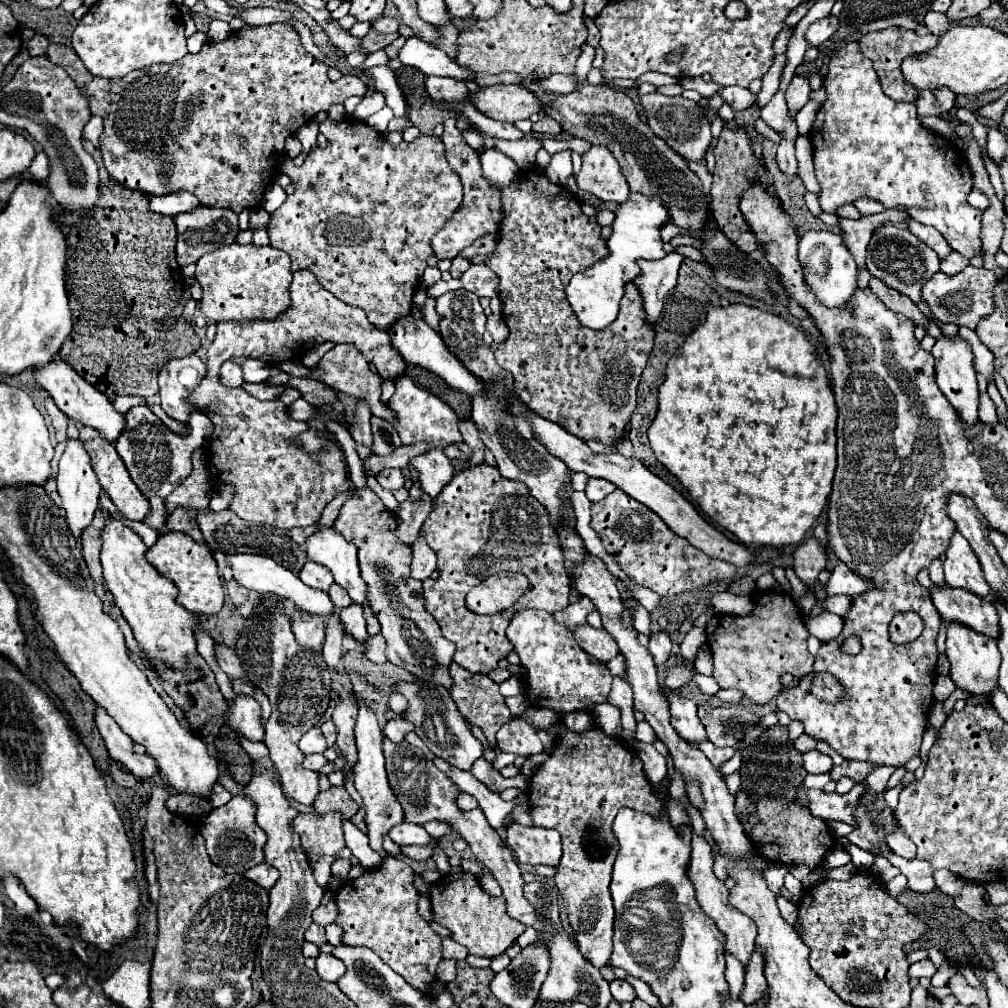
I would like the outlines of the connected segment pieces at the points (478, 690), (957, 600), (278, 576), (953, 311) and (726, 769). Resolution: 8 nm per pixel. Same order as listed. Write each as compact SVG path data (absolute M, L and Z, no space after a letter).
M454 663L450 665L450 675L454 679L452 699L454 699L456 707L460 709L460 713L464 715L464 719L468 723L472 723L472 725L476 725L476 727L480 727L484 731L484 735L488 739L488 745L492 749L496 749L496 733L498 733L498 729L506 721L512 719L510 711L508 711L508 707L504 703L504 697L498 691L498 685L490 677L486 677L486 675L474 675L474 673L470 673L470 671L454 665Z
M938 587L932 589L932 601L944 621L958 621L960 625L982 633L990 639L1000 637L1000 617L992 603L966 591Z
M226 555L226 561L228 565L232 567L232 573L234 573L234 579L244 585L246 589L250 591L260 591L260 593L274 593L282 599L290 599L294 601L296 607L304 609L304 611L310 611L310 613L318 613L318 615L330 615L330 613L336 613L338 609L334 609L334 605L330 605L330 597L328 593L316 593L316 589L310 589L308 585L304 585L300 581L298 575L294 575L292 571L284 569L282 565L278 565L274 559L270 557L264 557L264 555Z
M968 265L962 273L954 277L946 277L944 273L936 273L922 289L924 301L930 305L934 319L942 323L954 323L954 325L966 325L968 329L976 329L978 321L994 313L994 285L996 277L992 271L984 267L972 267Z
M736 752L736 754L728 760L726 763L723 764L721 770L725 776L730 775L734 772L740 770L742 765L742 755L740 752Z

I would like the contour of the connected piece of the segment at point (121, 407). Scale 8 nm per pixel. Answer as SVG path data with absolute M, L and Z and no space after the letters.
M116 397L114 399L114 407L120 411L120 413L128 413L129 409L136 407L136 405L144 405L146 399L142 397Z

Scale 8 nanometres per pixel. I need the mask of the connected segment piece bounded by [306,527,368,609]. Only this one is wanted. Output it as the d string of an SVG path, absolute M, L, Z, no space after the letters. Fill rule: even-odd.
M332 527L322 529L306 539L306 555L310 561L328 567L340 587L346 589L350 599L364 609L368 607L366 581L360 577L356 549Z

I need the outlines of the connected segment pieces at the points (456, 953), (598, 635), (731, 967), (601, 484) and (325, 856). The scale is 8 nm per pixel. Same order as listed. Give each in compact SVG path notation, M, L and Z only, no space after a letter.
M444 939L442 941L442 947L444 947L444 957L446 959L466 959L468 957L468 949L452 939Z
M578 625L572 631L578 647L582 651L586 651L588 655L592 655L594 659L606 663L610 661L610 657L618 655L618 645L616 641L602 629L594 629L592 625Z
M726 959L726 979L730 985L732 999L738 999L738 993L742 991L742 979L744 979L744 965L740 965L738 959Z
M588 479L586 497L592 503L596 503L596 501L602 501L606 495L610 495L614 489L616 489L616 485L610 483L610 481L606 481L606 479Z
M338 813L326 815L298 815L294 819L294 827L302 839L302 847L308 855L308 863L314 871L314 877L320 887L326 887L330 881L330 865L334 855L346 847L342 835L342 819Z

